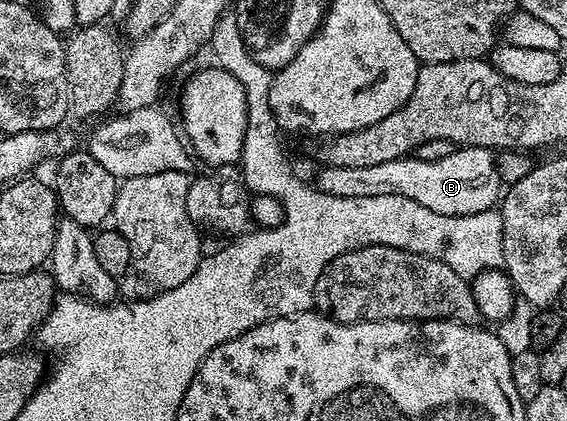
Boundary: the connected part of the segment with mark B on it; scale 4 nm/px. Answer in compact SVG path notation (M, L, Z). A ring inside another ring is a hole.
M462 146L450 151L453 151L450 155L441 155L438 159L406 157L395 161L382 161L379 165L362 165L359 169L322 166L315 180L315 186L318 191L331 197L387 197L388 195L411 197L413 201L419 201L419 205L427 205L427 209L444 215L474 215L494 210L503 195L501 175L497 172L496 161L493 160L494 152L487 147Z

